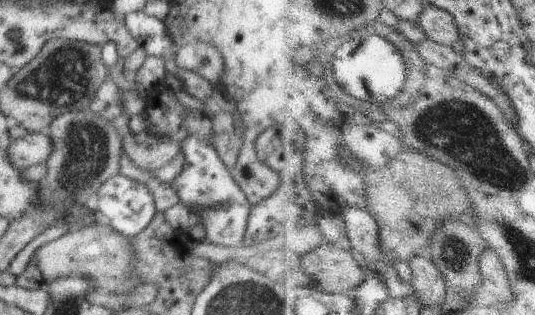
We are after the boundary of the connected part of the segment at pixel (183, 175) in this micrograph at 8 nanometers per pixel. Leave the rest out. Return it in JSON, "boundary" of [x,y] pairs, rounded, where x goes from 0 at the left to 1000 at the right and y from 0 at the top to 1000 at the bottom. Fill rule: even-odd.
{"boundary":[[[350,349],[350,362],[340,362],[333,387],[355,416],[355,429],[340,448],[344,527],[320,578],[335,638],[357,667],[357,679],[368,676],[368,705],[381,717],[387,768],[411,781],[450,778],[471,651],[389,448],[393,425],[400,422],[393,375]]]}

